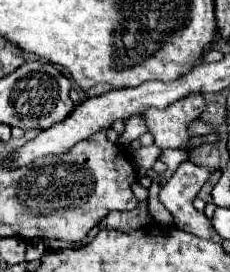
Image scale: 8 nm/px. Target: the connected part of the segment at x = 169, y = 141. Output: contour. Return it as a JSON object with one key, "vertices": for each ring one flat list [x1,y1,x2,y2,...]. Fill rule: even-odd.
{"vertices":[[189,95,169,107,161,109,147,109,143,113,149,131,155,137,157,147,173,147,173,149,187,149,193,135,189,135,191,121,199,119,205,111,205,101,201,95]]}

